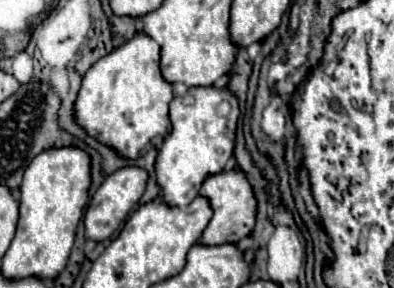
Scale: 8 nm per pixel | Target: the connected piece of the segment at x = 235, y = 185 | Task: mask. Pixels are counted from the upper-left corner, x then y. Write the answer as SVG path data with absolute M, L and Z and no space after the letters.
M238 168L222 170L214 176L208 176L200 188L200 194L206 196L214 208L214 216L202 234L204 244L224 244L224 242L238 242L240 238L248 236L256 224L258 204L254 198L254 188L248 182L246 174Z

